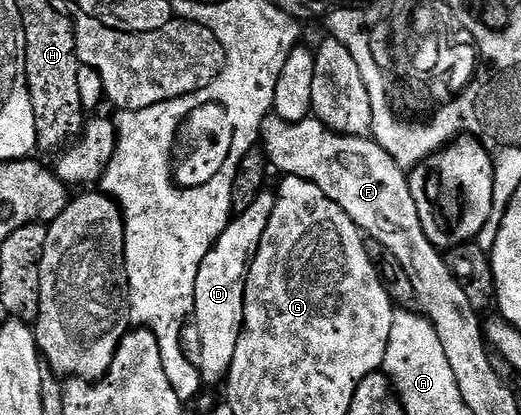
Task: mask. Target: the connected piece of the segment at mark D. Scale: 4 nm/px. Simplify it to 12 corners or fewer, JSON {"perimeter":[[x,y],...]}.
{"perimeter":[[276,193],[255,196],[199,264],[191,322],[206,387],[229,374],[249,266]]}

